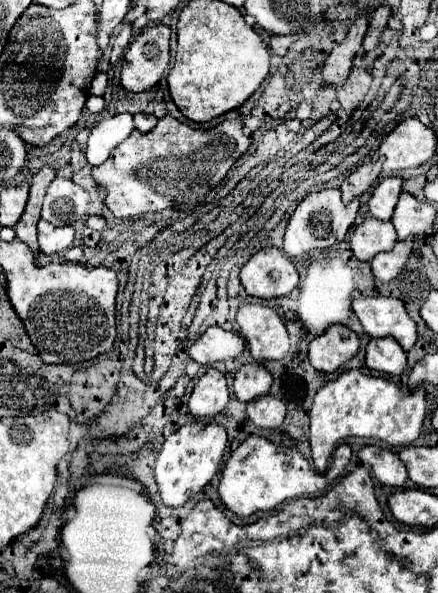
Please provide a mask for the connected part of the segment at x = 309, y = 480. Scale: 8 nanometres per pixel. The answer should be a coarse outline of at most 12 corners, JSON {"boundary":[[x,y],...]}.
{"boundary":[[248,435],[226,461],[218,493],[246,519],[340,477],[350,447],[318,473],[298,451]]}

